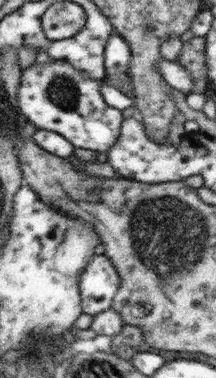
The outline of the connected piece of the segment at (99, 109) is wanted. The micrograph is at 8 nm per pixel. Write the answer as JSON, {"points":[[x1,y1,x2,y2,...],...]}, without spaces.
{"points":[[51,59,47,64,34,63,23,71,17,89,18,108,39,130,51,130,75,148,107,153,121,134,123,115,109,106,101,95,102,80,93,79,67,61]]}

